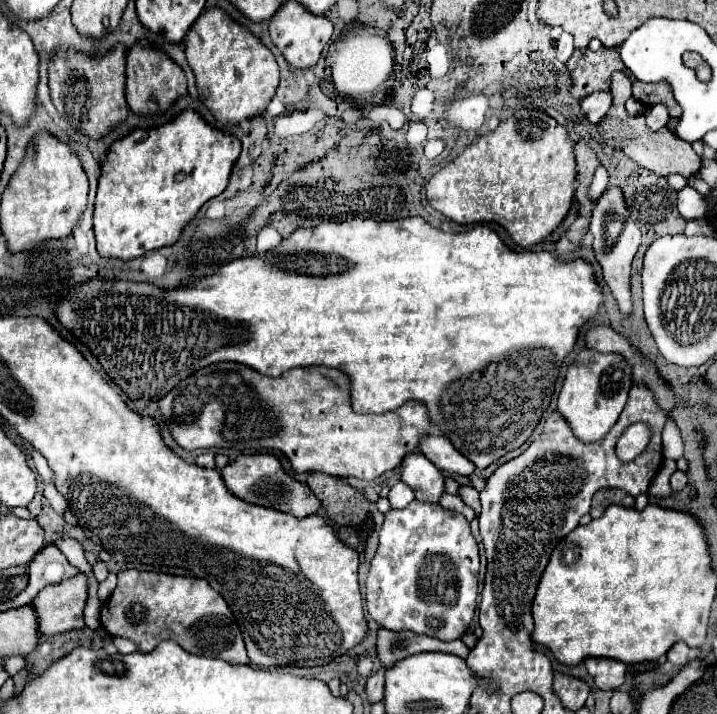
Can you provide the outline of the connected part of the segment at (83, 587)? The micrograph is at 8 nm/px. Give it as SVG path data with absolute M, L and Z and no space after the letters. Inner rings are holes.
M78 574L56 586L46 586L34 598L42 634L62 634L84 628L84 606L88 600L88 576Z

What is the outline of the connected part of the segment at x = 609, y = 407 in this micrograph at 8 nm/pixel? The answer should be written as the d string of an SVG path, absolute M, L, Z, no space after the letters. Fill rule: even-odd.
M582 350L576 362L568 368L562 392L558 396L558 412L568 420L574 436L582 442L600 442L618 420L626 406L630 390L630 366L618 354L602 354L594 350Z

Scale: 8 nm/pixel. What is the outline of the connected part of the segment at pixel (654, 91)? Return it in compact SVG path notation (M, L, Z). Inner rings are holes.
M632 76L632 82L634 82L634 98L642 104L648 104L648 106L654 106L658 102L664 102L668 106L668 112L670 116L678 118L682 114L682 108L680 104L674 100L674 94L670 92L670 84L666 82L656 82L656 84L644 84L644 82L638 82L634 80Z

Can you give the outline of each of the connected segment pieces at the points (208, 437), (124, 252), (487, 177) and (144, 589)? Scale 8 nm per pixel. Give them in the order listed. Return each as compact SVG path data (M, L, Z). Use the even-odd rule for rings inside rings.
M218 362L218 364L210 364L198 372L194 372L192 376L188 376L186 380L182 380L172 392L168 392L160 402L160 412L162 416L166 418L168 422L168 428L172 430L172 436L174 440L184 448L184 450L202 450L202 448L234 448L234 450L240 450L240 452L246 452L246 450L280 450L282 454L288 456L290 464L292 464L292 470L294 472L312 472L312 470L318 470L318 472L324 472L324 474L330 474L330 476L340 476L340 478L350 478L350 476L356 476L360 480L376 480L380 478L382 474L386 472L392 472L396 468L402 466L402 460L416 452L418 450L418 444L424 436L428 436L428 430L430 430L430 414L428 414L428 408L422 404L422 402L408 401L404 406L400 406L396 412L386 412L386 414L354 414L352 412L352 396L350 396L350 378L340 372L340 370L334 370L334 368L324 368L324 366L310 366L310 368L296 368L296 370L290 370L290 372L284 372L282 376L278 378L270 378L270 376L264 376L260 374L258 370L254 368L248 368L244 364L238 364L238 362Z
M186 110L174 122L168 122L156 130L136 130L130 136L114 142L102 164L102 176L98 182L96 208L94 208L94 232L98 242L98 254L102 258L134 260L146 252L172 246L180 240L184 228L196 216L196 212L208 200L222 194L228 186L232 168L240 156L240 142L234 136L210 128L196 112ZM184 172L184 180L176 182L174 174Z
M518 110L508 120L500 122L494 132L476 138L462 154L434 174L426 184L426 198L434 210L460 226L472 222L498 222L518 246L532 246L550 236L566 218L574 200L574 182L576 156L568 130L546 112Z
M118 572L118 586L102 604L102 628L108 634L132 640L140 652L154 650L162 640L178 642L186 652L222 658L230 664L248 664L242 632L226 600L202 578L170 576L158 572Z

